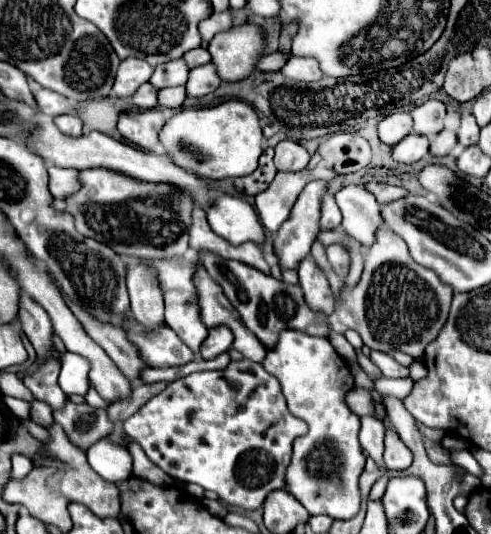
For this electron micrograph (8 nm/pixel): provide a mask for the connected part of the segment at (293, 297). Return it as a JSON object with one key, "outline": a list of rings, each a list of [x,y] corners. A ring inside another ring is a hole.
{"outline":[[[199,252],[199,262],[207,270],[207,274],[223,288],[225,296],[239,312],[243,324],[259,338],[263,346],[267,348],[273,346],[277,342],[277,334],[287,328],[301,330],[311,336],[327,336],[327,330],[329,330],[327,316],[313,314],[313,310],[305,306],[299,286],[287,286],[285,282],[279,282],[273,276],[259,272],[257,268],[251,268],[237,260],[225,260],[213,252]]]}

